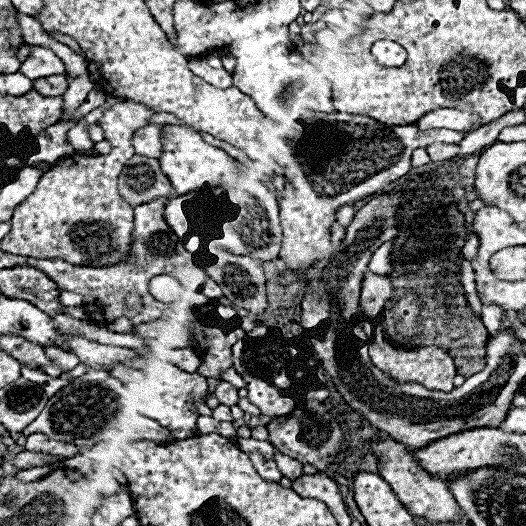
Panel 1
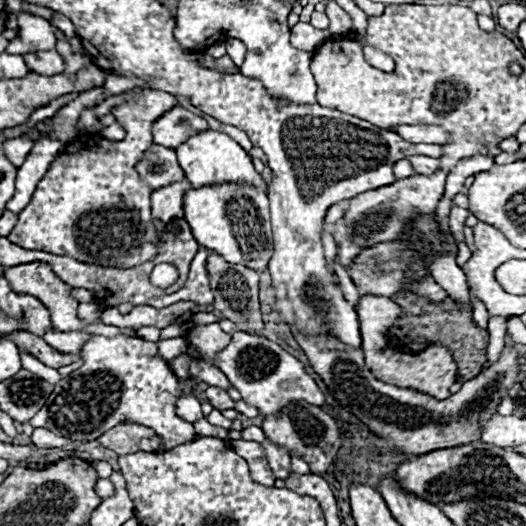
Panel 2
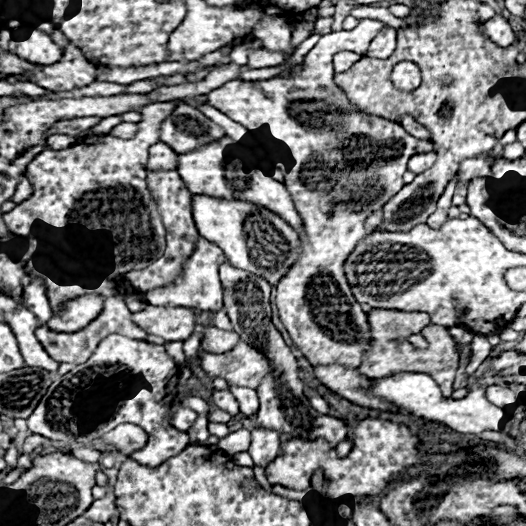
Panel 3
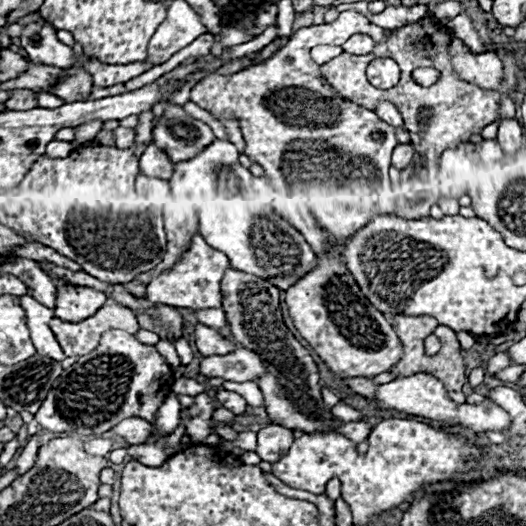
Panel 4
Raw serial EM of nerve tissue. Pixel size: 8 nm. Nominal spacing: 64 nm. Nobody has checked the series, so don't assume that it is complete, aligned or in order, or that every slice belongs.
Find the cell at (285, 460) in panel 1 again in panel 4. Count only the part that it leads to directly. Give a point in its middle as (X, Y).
(275, 441)

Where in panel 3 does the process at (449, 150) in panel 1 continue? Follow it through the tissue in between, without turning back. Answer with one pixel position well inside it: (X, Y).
(421, 162)

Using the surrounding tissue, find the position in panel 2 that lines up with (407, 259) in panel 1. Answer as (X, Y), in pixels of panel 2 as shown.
(402, 268)

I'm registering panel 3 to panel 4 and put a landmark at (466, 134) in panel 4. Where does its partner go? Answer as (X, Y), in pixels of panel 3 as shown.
(483, 139)

